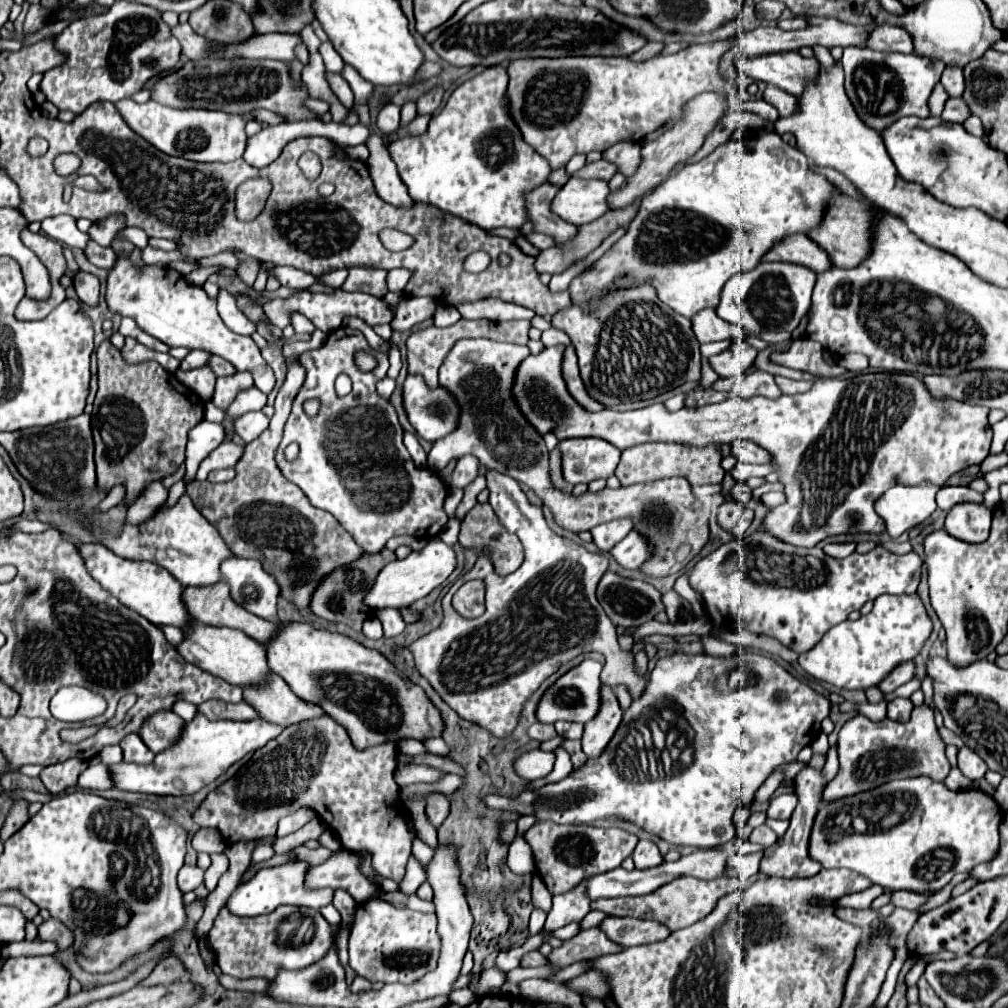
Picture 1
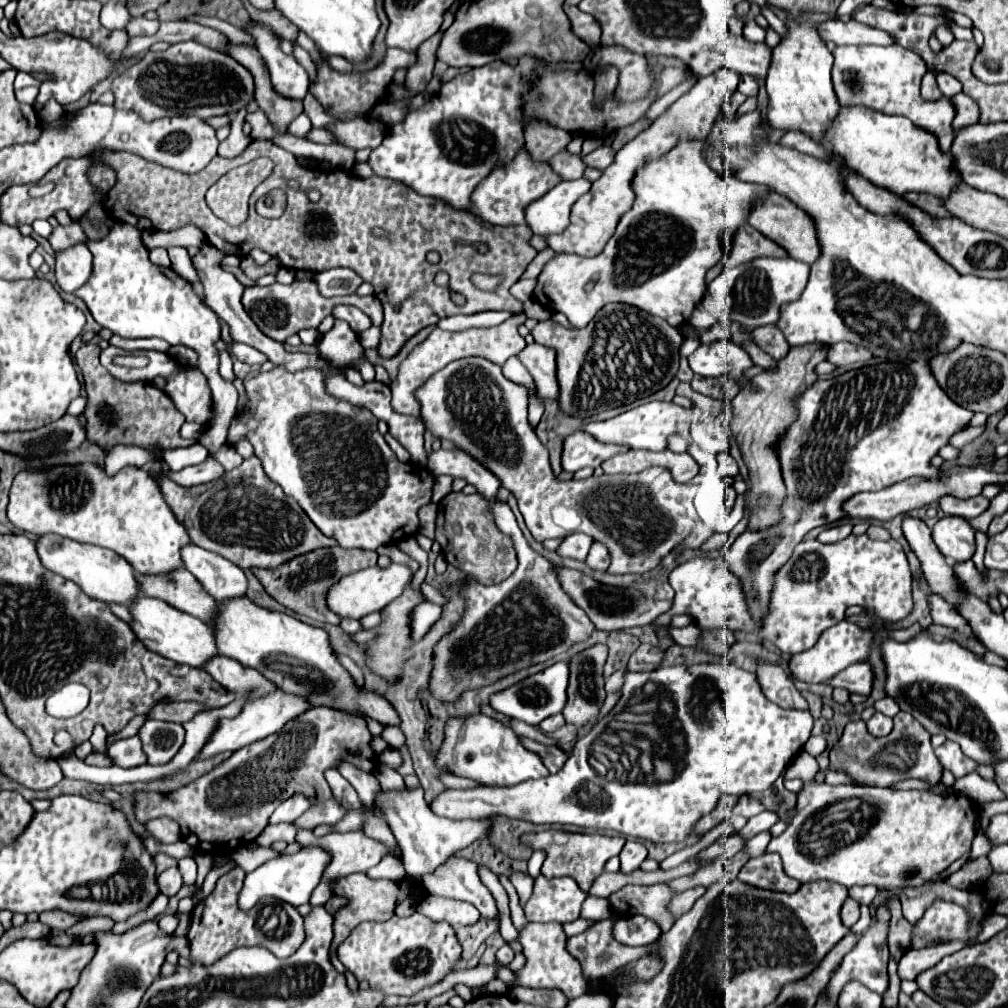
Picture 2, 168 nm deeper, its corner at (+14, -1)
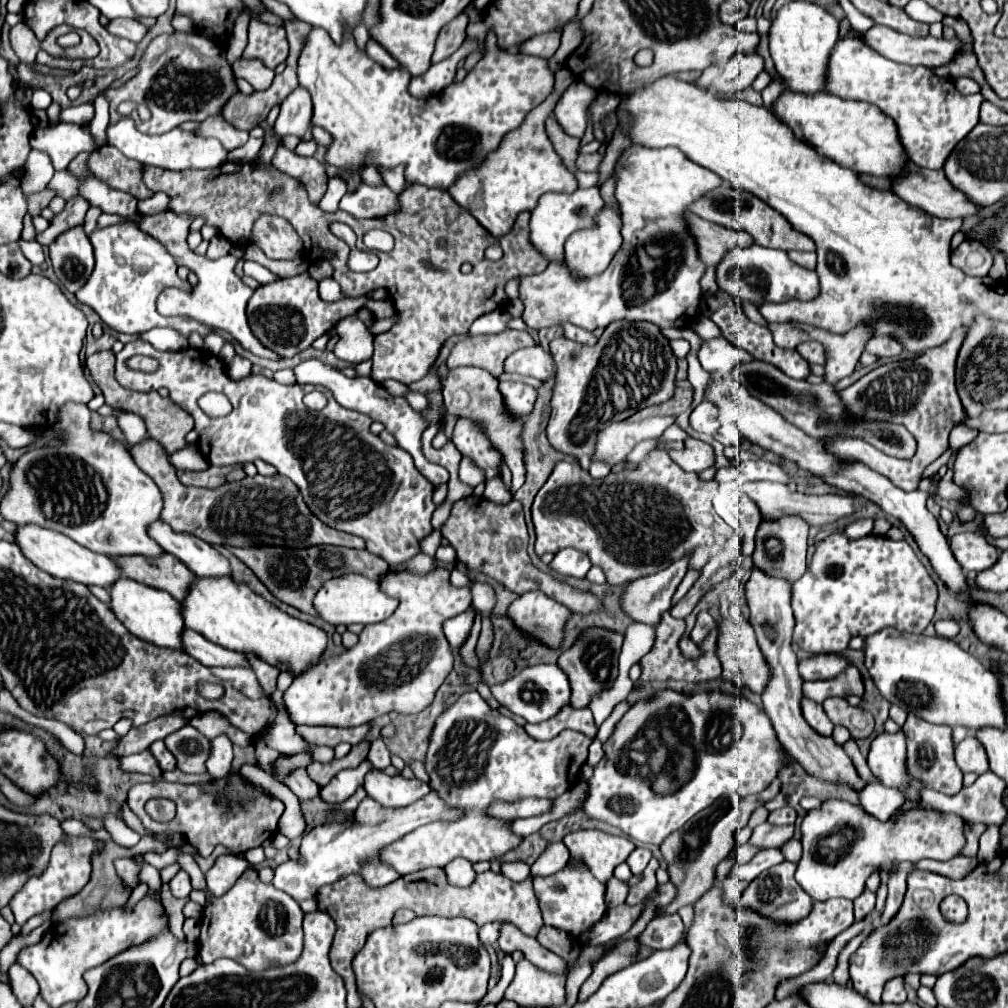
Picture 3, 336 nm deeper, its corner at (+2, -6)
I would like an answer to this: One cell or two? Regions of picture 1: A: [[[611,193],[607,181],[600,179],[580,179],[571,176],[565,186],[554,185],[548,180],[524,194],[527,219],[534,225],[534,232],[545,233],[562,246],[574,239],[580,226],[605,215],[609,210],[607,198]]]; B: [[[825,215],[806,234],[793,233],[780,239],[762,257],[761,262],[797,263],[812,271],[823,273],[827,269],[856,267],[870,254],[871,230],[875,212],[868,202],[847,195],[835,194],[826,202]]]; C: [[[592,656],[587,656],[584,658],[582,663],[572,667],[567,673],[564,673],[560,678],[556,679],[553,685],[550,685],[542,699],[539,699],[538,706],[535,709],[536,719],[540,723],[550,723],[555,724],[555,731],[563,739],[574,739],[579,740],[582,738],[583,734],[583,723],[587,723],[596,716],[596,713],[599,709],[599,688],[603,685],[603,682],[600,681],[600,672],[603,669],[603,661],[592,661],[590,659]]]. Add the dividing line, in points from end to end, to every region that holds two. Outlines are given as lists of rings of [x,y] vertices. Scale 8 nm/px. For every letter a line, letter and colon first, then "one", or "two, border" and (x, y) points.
A: two, border (561, 186), (550, 201), (549, 208), (577, 229)
B: two, border (805, 235), (825, 252), (831, 267)
C: two, border (555, 724), (560, 719), (580, 722), (582, 724)

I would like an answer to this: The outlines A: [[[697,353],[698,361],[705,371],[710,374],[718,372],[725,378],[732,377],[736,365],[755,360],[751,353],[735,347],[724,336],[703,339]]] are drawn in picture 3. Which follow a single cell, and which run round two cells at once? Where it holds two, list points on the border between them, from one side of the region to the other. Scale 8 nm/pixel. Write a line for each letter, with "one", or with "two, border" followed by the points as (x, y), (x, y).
A: one

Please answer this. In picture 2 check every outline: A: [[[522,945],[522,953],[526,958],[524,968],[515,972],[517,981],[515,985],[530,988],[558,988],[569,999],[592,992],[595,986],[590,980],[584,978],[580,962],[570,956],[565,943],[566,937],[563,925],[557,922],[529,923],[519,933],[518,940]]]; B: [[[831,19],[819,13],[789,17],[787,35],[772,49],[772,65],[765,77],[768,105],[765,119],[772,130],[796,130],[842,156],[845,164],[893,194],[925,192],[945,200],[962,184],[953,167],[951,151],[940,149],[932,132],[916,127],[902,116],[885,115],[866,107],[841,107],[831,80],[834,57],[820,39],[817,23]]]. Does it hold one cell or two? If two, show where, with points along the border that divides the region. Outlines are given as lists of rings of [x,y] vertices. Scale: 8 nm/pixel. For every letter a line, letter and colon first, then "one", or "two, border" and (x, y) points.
A: one
B: two, border (841, 107), (828, 128), (822, 141), (823, 144)

